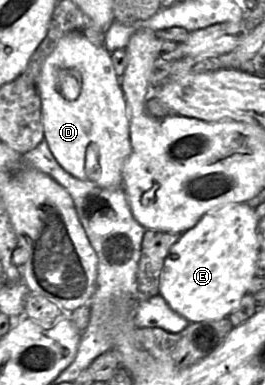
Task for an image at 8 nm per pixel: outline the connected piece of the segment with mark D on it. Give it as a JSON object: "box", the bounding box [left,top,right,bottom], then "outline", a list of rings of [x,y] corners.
{"box":[37,31,131,187],"outline":[[[77,31],[62,36],[46,58],[37,82],[42,106],[44,139],[50,151],[68,173],[101,187],[123,186],[123,167],[131,152],[130,124],[126,99],[105,46],[91,42]]]}

